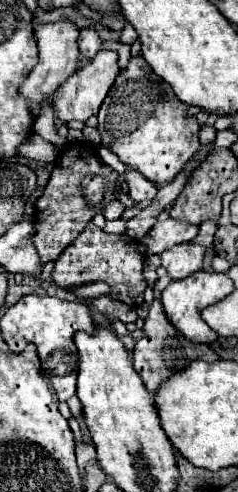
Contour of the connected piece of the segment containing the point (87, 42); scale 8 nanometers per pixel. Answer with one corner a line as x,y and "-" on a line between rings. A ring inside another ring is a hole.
90,27
86,29
80,29
80,37
78,37
78,47
80,47
80,53
88,59
92,59
104,45
104,39

